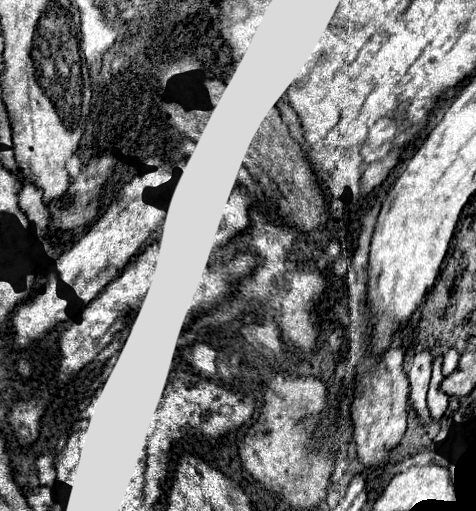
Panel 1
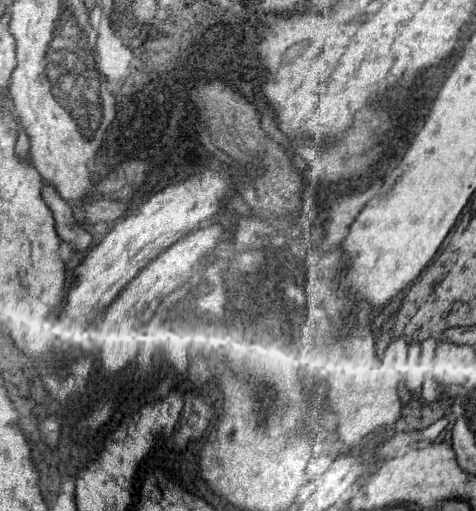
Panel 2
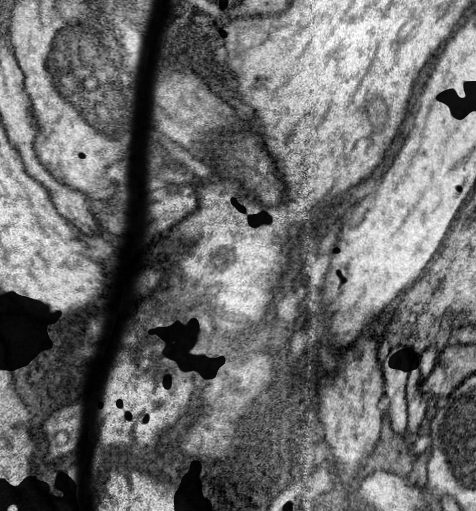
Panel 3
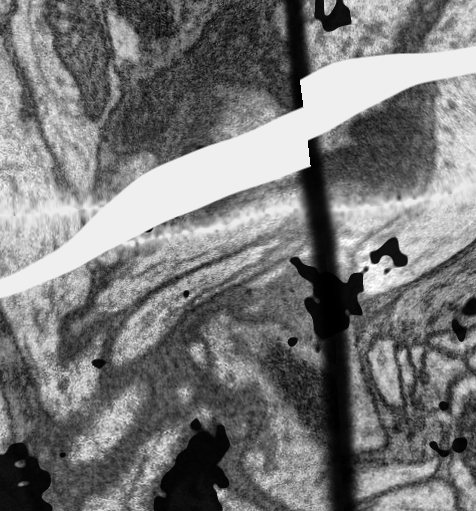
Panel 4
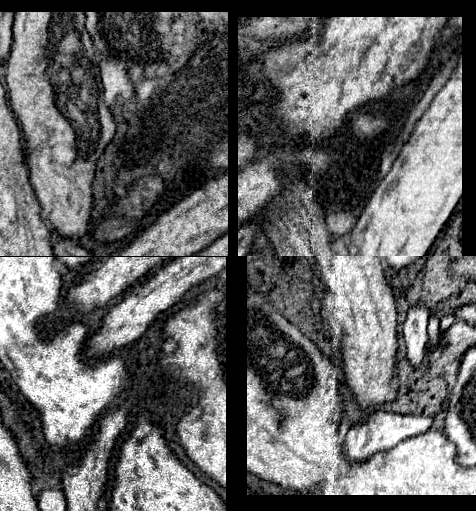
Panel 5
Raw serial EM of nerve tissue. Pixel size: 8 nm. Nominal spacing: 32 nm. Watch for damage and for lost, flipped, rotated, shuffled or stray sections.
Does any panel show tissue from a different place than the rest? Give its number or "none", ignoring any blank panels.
none

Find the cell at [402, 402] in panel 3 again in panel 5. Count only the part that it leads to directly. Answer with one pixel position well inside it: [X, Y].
[415, 328]

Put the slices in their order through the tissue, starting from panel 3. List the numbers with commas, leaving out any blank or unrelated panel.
3, 1, 2, 4, 5

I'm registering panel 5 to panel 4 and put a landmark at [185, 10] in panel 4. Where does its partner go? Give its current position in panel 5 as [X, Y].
[170, 34]

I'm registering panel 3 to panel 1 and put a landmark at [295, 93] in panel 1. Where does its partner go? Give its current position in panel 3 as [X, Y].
[254, 93]

